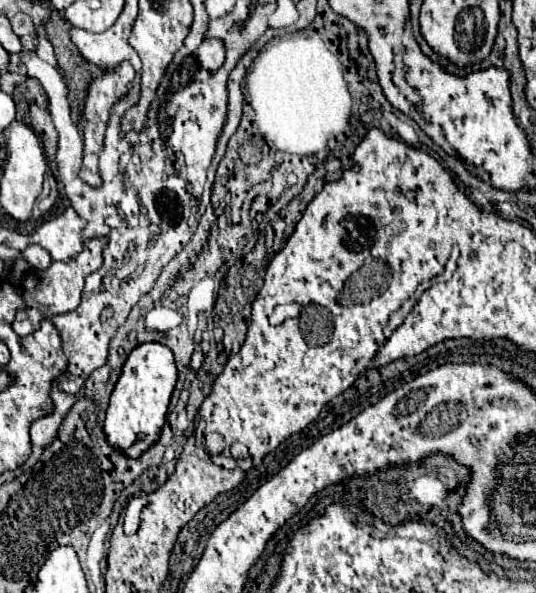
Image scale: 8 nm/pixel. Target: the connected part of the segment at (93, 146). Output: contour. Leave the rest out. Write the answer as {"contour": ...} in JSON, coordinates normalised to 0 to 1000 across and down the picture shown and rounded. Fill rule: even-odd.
{"contour":[[[226,105],[215,115],[215,121],[200,118],[200,121],[192,121],[192,128],[177,132],[166,142],[162,165],[159,165],[159,182],[155,182],[155,199],[151,199],[151,212],[155,212],[155,236],[159,236],[155,280],[162,280],[174,290],[174,297],[159,297],[159,307],[170,310],[170,314],[185,314],[188,310],[188,300],[181,293],[181,263],[185,263],[188,246],[192,246],[192,226],[196,226],[196,216],[200,216],[200,202],[203,202],[203,182],[207,182],[211,172],[218,172],[241,152],[241,138],[248,135],[248,128],[252,128],[248,111],[241,105]]]}

